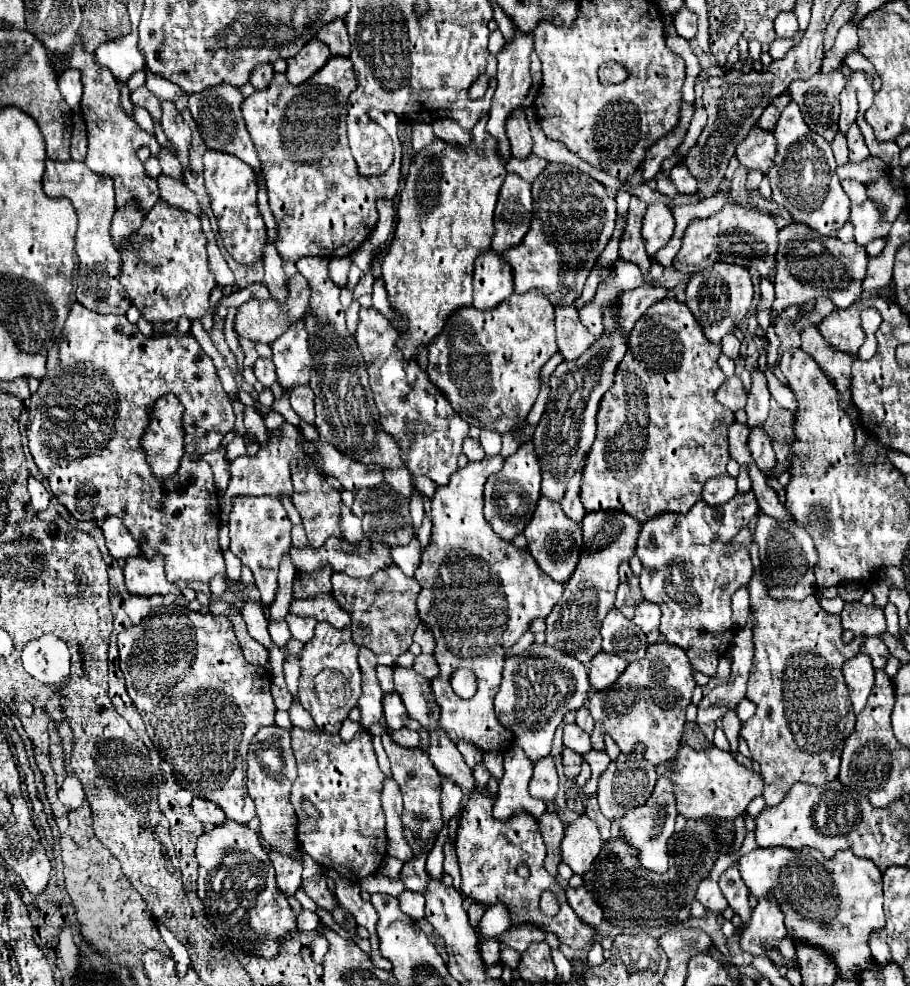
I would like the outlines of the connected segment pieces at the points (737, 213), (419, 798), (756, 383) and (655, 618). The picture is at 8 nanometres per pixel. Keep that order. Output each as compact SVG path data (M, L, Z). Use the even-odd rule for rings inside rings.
M724 205L718 213L706 219L692 219L684 237L682 249L674 257L674 267L686 275L698 273L710 267L714 261L738 263L746 269L756 269L762 277L774 277L774 255L776 255L776 223L770 215L756 209L742 209L736 205Z
M398 729L398 731L390 731L382 735L382 745L384 751L390 759L392 765L392 777L396 779L396 783L400 785L402 797L404 797L404 811L402 811L402 829L404 829L404 837L412 847L412 855L418 857L424 853L432 833L440 833L444 827L444 817L442 817L442 809L440 809L440 791L442 791L442 775L438 775L436 767L432 765L430 757L426 751L416 749L418 747L418 733L410 731L410 729ZM400 745L404 747L400 747ZM414 747L414 749L410 749Z
M756 367L752 369L752 389L748 393L748 403L746 403L748 427L764 423L764 419L768 417L768 401L770 401L770 391L766 387L764 373Z
M642 601L636 605L636 613L632 619L644 633L650 633L652 629L658 629L660 625L660 607L650 601Z

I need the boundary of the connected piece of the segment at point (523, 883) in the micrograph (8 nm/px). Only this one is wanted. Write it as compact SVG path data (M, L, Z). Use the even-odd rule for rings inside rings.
M480 791L478 795L470 795L466 799L466 809L460 817L460 827L456 835L456 855L462 873L462 893L486 905L504 903L512 913L512 923L532 923L542 927L544 931L556 933L560 941L570 947L584 947L592 939L594 929L584 925L576 917L576 913L566 901L566 891L544 869L546 845L542 841L536 819L526 813L520 813L512 821L498 821L492 817L492 805L494 795L488 795L486 791ZM520 865L526 865L530 871L526 879L516 873ZM544 891L552 891L560 903L560 911L554 917L544 915L540 909L540 895Z

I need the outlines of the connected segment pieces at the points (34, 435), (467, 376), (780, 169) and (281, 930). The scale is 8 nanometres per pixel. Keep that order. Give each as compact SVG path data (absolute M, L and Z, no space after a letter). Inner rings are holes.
M76 301L60 337L48 351L48 373L40 381L38 391L32 395L28 441L34 463L38 465L42 477L48 479L50 491L76 519L102 521L108 515L116 515L124 519L124 525L138 541L142 555L152 557L154 553L160 553L166 557L166 577L172 583L180 579L210 583L216 575L222 575L228 591L244 599L244 589L226 575L224 557L218 547L218 495L210 465L202 461L204 453L220 447L222 437L232 431L232 427L234 411L230 399L220 385L212 359L202 351L194 335L188 333L180 337L148 339L124 315L98 315ZM68 373L80 379L68 379ZM102 379L110 381L114 391L98 391ZM166 393L178 395L180 403L186 407L182 417L186 429L186 455L182 457L178 475L166 479L166 485L162 485L164 481L154 479L144 459L144 451L138 445L146 427L148 409ZM192 455L198 455L198 461L192 461Z
M528 291L524 295L510 295L510 299L506 299L506 303L490 309L490 311L478 311L474 307L462 307L458 311L454 311L454 315L450 315L450 319L446 321L446 327L442 329L442 335L438 335L438 339L434 339L434 345L428 347L428 377L430 381L434 381L434 385L446 395L446 399L452 403L452 407L460 413L460 417L464 421L468 421L470 425L478 425L478 427L486 427L486 429L496 429L498 433L506 433L512 431L516 423L520 423L528 411L532 409L536 395L540 391L540 381L538 381L538 373L544 367L544 363L558 351L556 345L556 335L554 335L554 305L550 303L550 299L542 293L542 291Z
M794 101L782 111L774 127L774 137L778 141L774 167L764 173L772 187L772 199L790 211L796 223L812 225L812 229L822 231L828 237L836 237L838 229L850 217L850 199L838 181L830 143L818 133L810 131Z
M226 821L218 825L212 833L204 833L198 837L196 857L200 865L198 897L202 899L210 921L214 919L212 923L216 925L216 931L220 931L220 935L226 935L226 939L260 939L262 943L234 943L234 945L236 949L248 955L274 959L280 951L282 939L288 933L296 933L298 927L294 911L290 909L288 901L284 899L284 895L276 885L272 861L268 859L268 853L264 851L258 833L250 831L246 825Z

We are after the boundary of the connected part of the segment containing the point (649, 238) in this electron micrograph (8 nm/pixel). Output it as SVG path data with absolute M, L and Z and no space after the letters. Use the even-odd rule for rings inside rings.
M650 203L644 223L642 237L646 245L646 253L652 257L660 247L664 247L674 233L674 217L664 203Z

